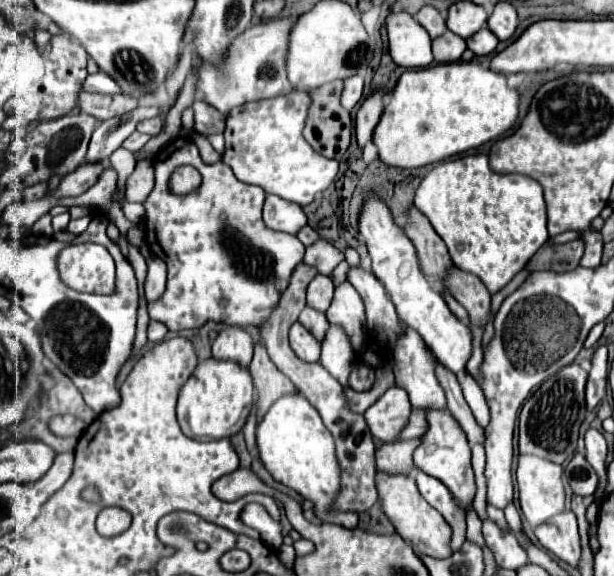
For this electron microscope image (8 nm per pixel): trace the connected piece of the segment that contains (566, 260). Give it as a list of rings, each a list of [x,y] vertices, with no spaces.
[[[575,239],[563,245],[545,243],[527,263],[529,273],[533,271],[555,271],[555,273],[567,273],[571,269],[577,269],[581,257],[585,251],[583,239]]]

